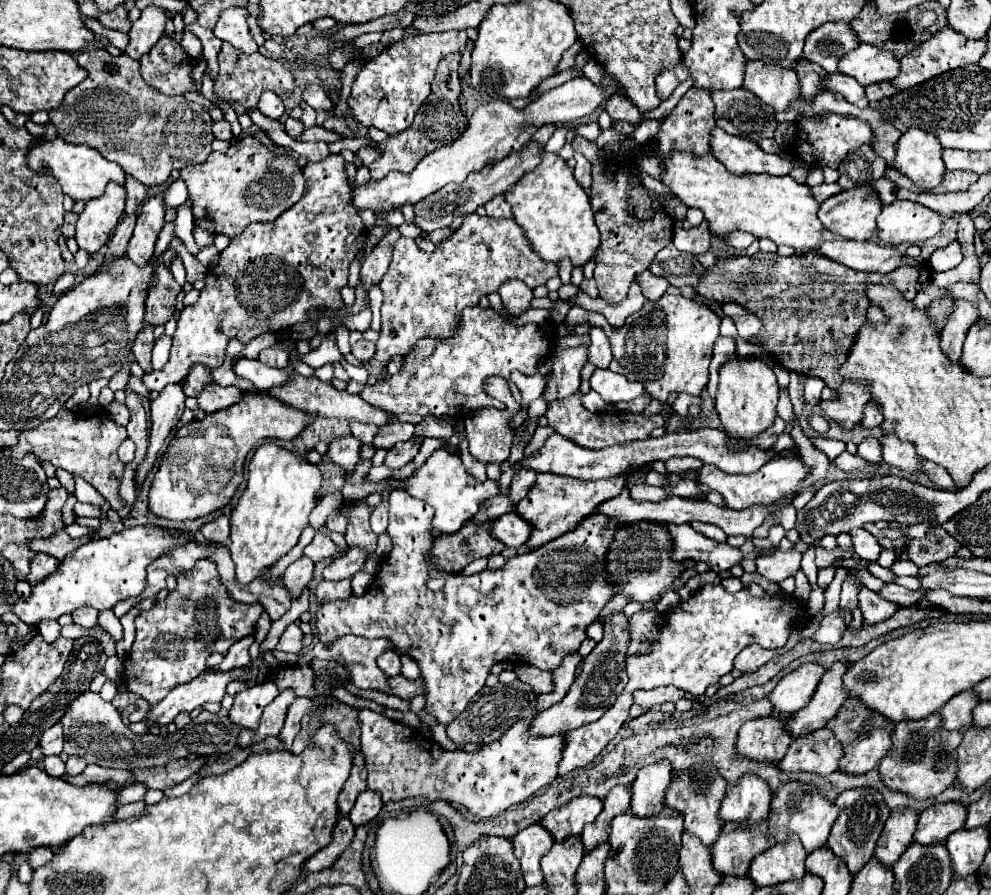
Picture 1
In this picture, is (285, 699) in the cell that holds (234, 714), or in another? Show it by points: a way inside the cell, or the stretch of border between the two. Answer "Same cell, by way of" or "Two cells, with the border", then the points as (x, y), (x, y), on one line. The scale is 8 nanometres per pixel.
Two cells, with the border (242, 729), (257, 728), (263, 710), (280, 694), (280, 691)

